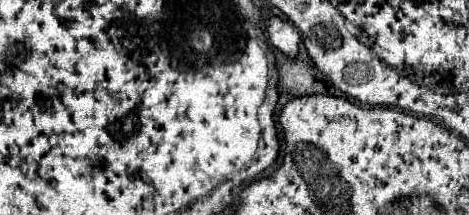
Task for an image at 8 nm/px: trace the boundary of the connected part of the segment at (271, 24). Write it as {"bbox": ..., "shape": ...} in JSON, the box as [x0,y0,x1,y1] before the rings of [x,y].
{"bbox":[266,17,302,61],"shape":[[[270,17],[266,21],[266,31],[268,31],[270,43],[276,49],[280,49],[288,59],[294,61],[298,57],[302,35],[300,35],[300,31],[292,23],[284,23],[278,17]]]}

